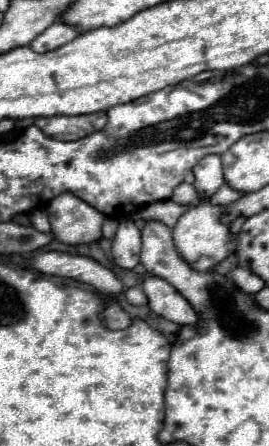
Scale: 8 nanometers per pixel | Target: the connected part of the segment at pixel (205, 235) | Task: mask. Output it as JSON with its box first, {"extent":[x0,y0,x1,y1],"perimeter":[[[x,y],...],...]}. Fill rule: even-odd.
{"extent":[173,201,237,271],"perimeter":[[[203,201],[189,209],[173,227],[173,239],[175,239],[175,249],[179,251],[179,257],[189,263],[191,269],[195,271],[209,271],[213,269],[219,261],[223,261],[227,255],[235,251],[237,237],[229,233],[229,227],[219,221],[223,207],[213,207],[211,203]]]}

